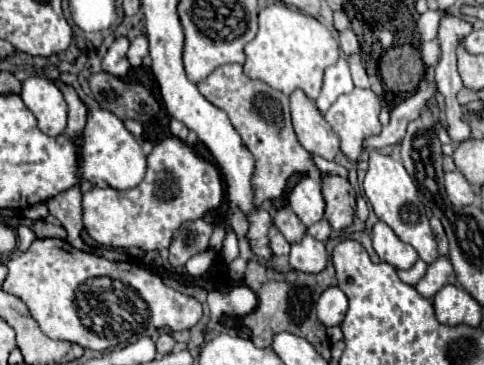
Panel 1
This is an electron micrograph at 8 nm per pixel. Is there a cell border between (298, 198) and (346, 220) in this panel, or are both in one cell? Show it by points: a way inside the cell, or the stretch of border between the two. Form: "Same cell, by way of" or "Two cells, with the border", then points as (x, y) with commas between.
Two cells, with the border (320, 176), (322, 194), (324, 197), (324, 202), (326, 202), (324, 218)

